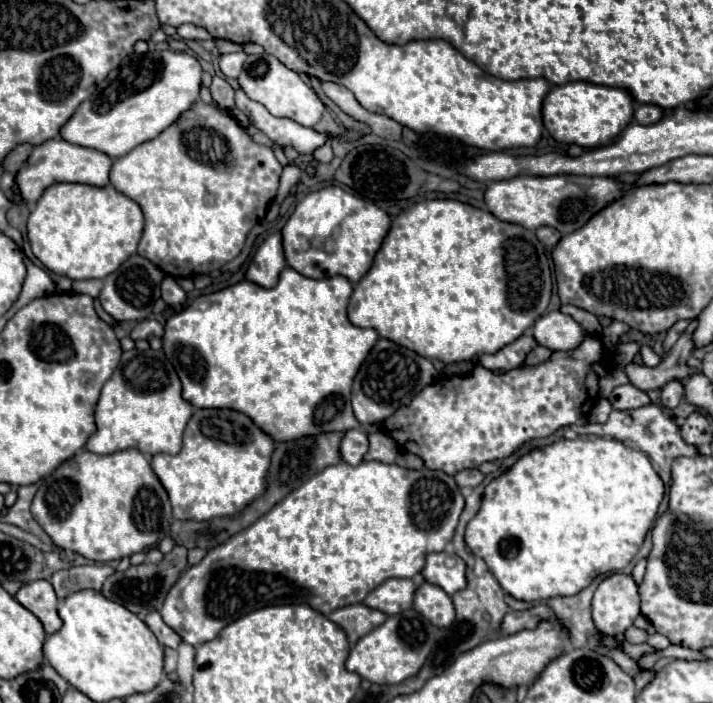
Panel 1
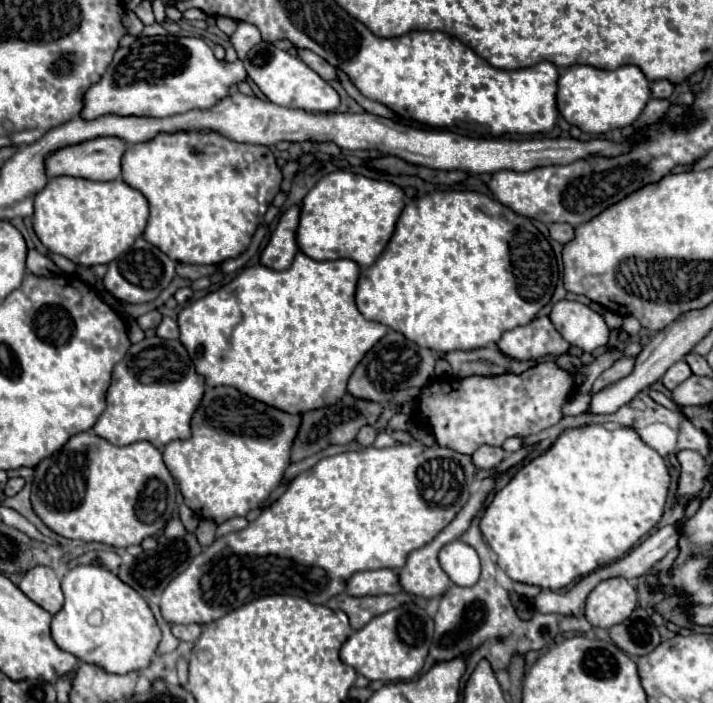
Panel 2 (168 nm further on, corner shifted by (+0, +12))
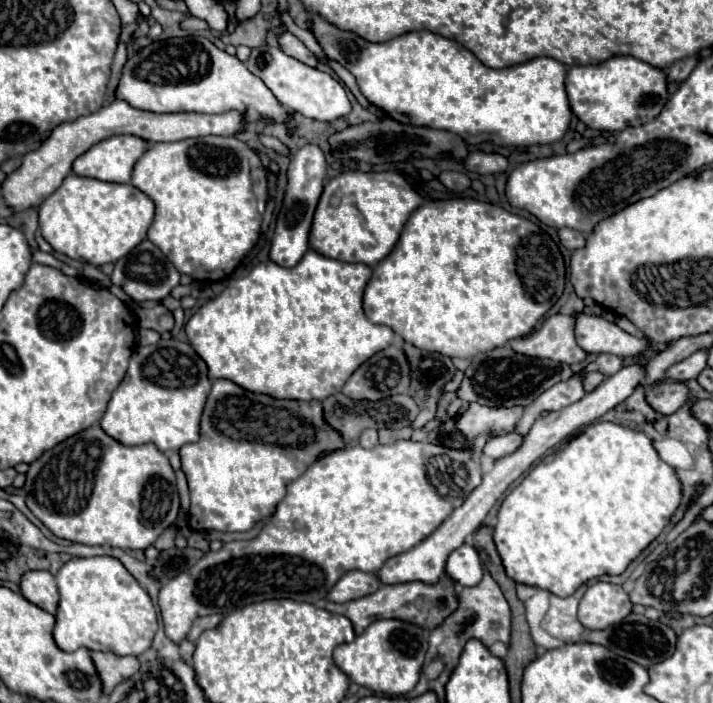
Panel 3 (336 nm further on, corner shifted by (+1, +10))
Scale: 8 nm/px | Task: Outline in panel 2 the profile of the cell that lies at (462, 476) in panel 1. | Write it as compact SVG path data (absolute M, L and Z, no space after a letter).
M481 446L473 456L473 464L477 470L491 470L495 468L501 460L505 458L505 452L501 448L495 448L495 446Z

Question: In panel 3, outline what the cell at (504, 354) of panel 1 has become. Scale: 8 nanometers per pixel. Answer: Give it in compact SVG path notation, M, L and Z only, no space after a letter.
M554 314L546 318L536 332L512 340L510 346L518 354L526 354L532 358L548 358L570 366L582 364L588 354L576 344L574 324L574 316Z

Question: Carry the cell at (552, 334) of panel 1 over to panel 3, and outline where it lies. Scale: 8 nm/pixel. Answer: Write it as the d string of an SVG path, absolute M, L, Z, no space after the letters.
M576 314L576 342L592 354L614 354L618 358L636 358L648 350L650 342L646 336L632 336L624 332L614 322L604 320L602 316Z

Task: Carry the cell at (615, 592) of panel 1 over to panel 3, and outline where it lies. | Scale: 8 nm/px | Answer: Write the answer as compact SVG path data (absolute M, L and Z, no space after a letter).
M596 582L584 592L578 606L578 618L588 630L604 630L626 618L630 610L632 602L622 586Z

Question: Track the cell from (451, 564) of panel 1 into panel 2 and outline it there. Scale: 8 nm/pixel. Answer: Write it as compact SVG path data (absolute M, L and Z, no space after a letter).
M453 540L441 548L439 564L457 586L473 586L479 580L479 556L461 540Z

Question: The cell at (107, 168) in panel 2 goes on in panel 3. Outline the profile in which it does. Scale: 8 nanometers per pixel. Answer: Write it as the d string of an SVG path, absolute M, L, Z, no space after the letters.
M118 134L92 146L76 158L74 172L104 182L130 182L132 168L148 150L148 140L130 134Z

